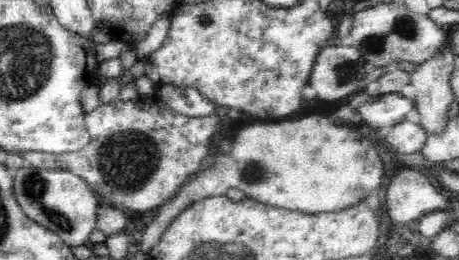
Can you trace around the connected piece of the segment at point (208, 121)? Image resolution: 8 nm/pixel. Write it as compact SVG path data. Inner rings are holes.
M157 95L137 96L126 102L118 99L109 105L99 105L92 112L85 114L84 118L90 140L83 149L73 153L19 152L18 155L23 157L26 165L63 169L79 175L105 205L141 213L156 211L171 199L171 195L175 196L185 183L196 177L201 171L201 161L211 149L211 137L221 125L221 119L217 115L193 117L175 113Z

